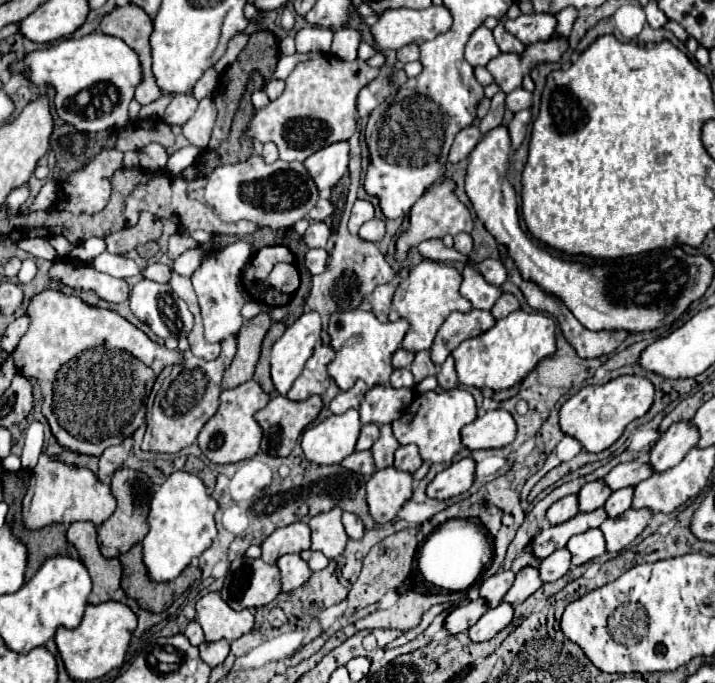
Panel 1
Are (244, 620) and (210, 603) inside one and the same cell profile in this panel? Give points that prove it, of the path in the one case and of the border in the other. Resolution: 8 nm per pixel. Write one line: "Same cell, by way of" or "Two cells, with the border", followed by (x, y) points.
Same cell, by way of (225, 614)

